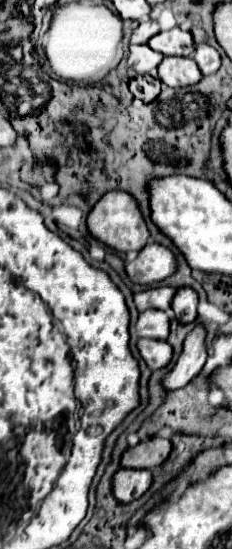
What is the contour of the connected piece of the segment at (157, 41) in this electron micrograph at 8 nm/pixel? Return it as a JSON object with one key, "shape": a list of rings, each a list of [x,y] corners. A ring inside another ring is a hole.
{"shape":[[[174,26],[172,30],[152,36],[148,46],[156,52],[162,52],[164,56],[190,56],[190,52],[194,50],[194,40],[188,30]]]}

